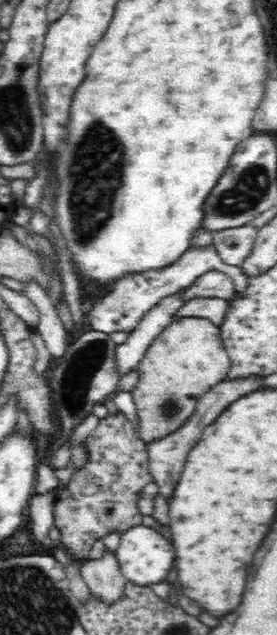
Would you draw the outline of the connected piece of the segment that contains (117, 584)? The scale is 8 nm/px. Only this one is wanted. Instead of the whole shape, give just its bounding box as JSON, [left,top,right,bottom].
[82,549,126,602]

